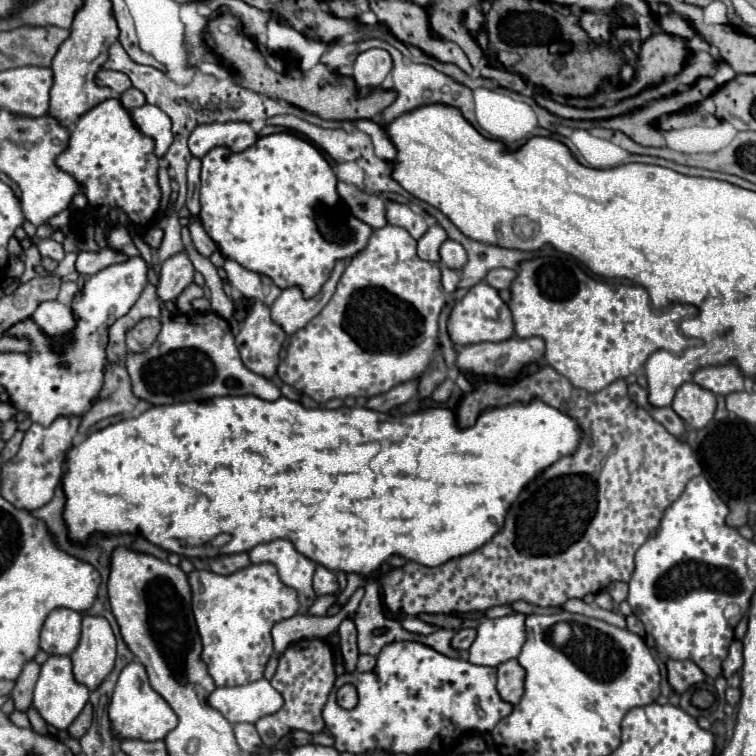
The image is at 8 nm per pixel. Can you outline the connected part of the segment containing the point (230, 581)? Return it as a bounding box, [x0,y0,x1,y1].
[188,564,300,686]

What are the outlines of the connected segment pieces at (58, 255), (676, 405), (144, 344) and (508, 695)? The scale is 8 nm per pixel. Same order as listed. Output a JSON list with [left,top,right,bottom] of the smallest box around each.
[[34,238,64,262],[672,382,716,430],[126,318,160,354],[498,660,524,706]]

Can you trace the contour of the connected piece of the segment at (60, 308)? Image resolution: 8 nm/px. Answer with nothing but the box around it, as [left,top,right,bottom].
[32,300,74,342]

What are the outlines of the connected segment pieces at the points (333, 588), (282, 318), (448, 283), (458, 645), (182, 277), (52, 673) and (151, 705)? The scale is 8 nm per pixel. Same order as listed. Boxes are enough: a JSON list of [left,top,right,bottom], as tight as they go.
[[314,564,338,596],[270,262,346,336],[440,264,458,292],[450,630,476,650],[156,252,194,302],[34,656,90,730],[108,660,178,742]]

